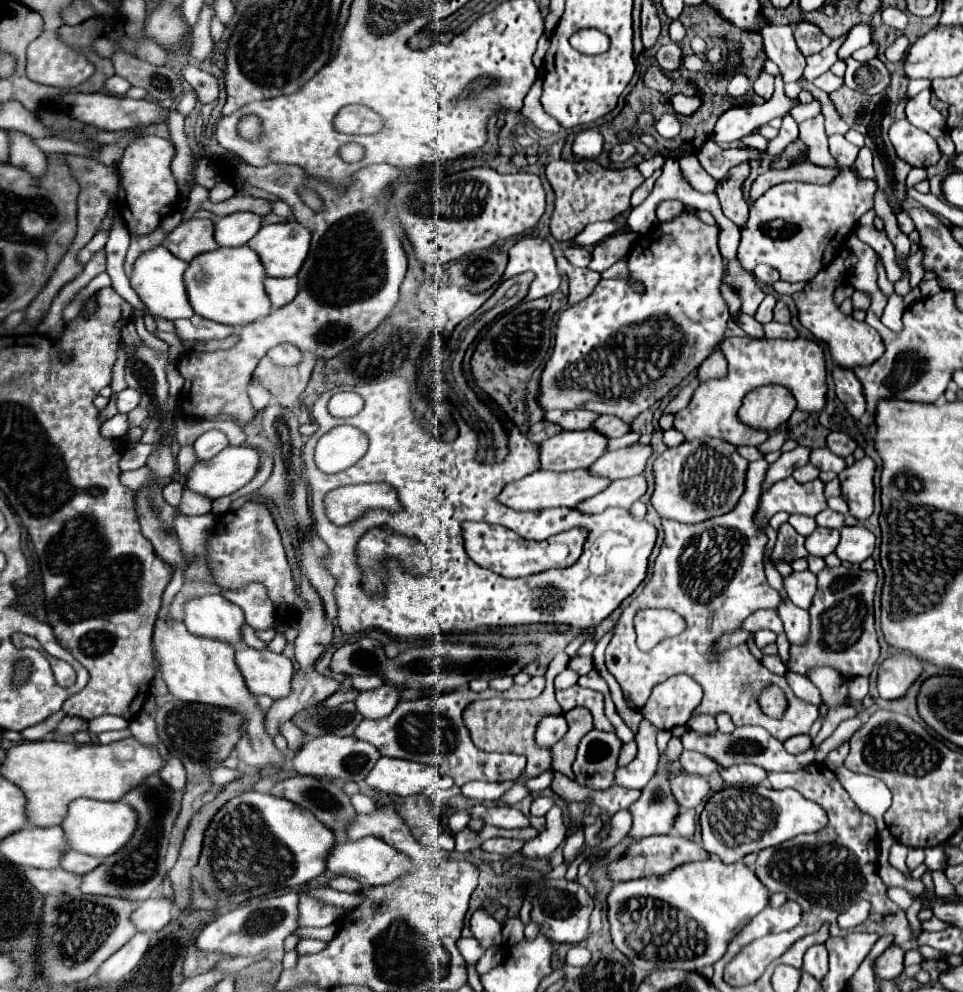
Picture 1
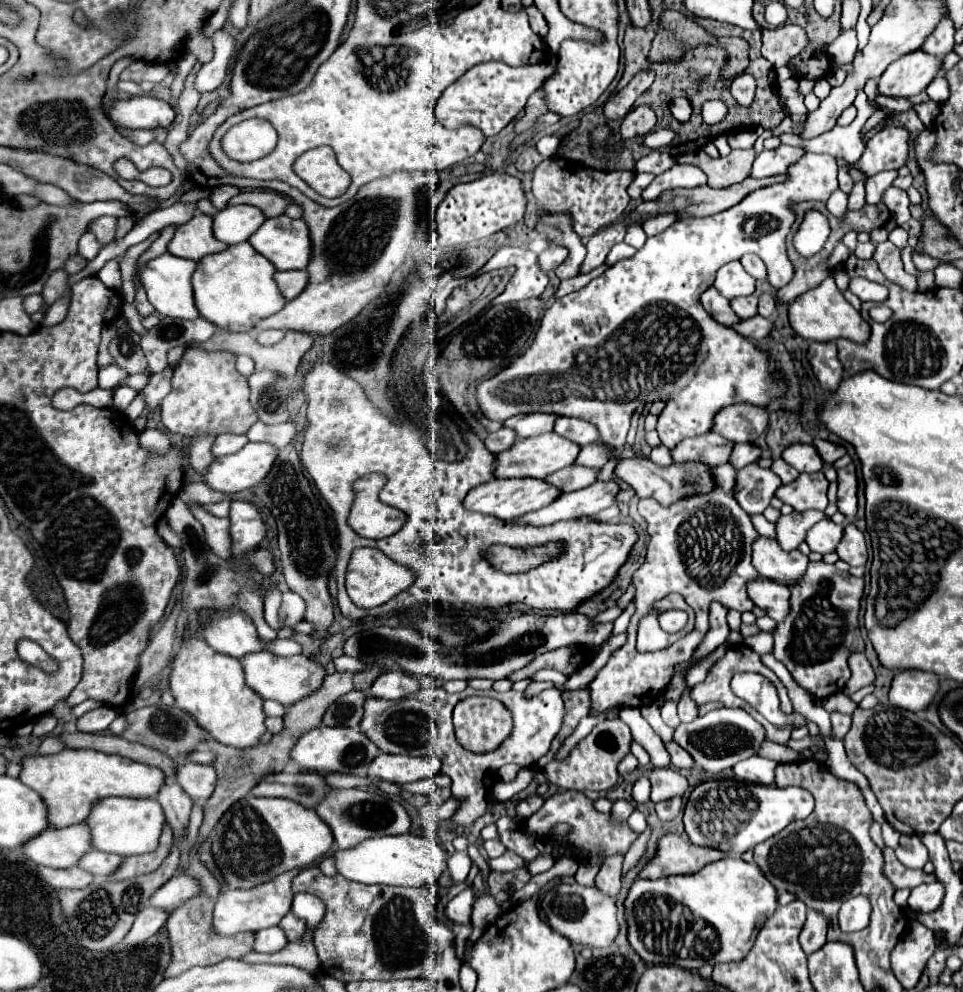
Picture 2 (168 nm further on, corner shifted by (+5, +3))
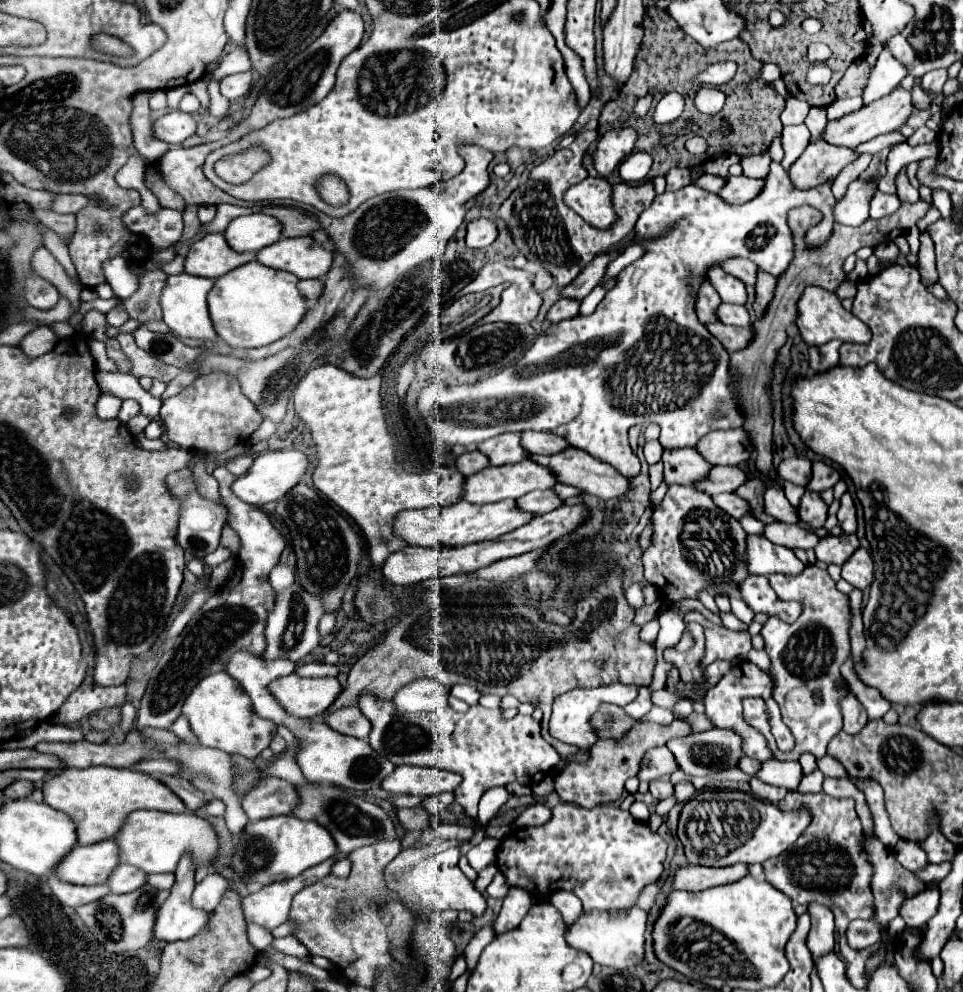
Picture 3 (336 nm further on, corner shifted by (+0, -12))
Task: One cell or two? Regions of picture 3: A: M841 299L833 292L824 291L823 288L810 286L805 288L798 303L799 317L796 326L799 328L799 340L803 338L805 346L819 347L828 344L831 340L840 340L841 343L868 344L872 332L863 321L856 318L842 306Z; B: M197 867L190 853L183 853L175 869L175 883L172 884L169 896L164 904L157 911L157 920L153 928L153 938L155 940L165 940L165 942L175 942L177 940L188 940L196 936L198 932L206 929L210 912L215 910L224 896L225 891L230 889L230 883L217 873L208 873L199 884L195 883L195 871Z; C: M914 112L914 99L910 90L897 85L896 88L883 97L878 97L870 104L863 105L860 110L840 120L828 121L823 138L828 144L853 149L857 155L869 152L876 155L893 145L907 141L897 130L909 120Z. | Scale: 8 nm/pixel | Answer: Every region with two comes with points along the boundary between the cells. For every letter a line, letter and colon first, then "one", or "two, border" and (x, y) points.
A: one
B: two, border (196, 884), (191, 892), (189, 902), (193, 907), (209, 913)
C: two, border (896, 131), (894, 129), (880, 133), (877, 136), (875, 135), (861, 142), (853, 149)

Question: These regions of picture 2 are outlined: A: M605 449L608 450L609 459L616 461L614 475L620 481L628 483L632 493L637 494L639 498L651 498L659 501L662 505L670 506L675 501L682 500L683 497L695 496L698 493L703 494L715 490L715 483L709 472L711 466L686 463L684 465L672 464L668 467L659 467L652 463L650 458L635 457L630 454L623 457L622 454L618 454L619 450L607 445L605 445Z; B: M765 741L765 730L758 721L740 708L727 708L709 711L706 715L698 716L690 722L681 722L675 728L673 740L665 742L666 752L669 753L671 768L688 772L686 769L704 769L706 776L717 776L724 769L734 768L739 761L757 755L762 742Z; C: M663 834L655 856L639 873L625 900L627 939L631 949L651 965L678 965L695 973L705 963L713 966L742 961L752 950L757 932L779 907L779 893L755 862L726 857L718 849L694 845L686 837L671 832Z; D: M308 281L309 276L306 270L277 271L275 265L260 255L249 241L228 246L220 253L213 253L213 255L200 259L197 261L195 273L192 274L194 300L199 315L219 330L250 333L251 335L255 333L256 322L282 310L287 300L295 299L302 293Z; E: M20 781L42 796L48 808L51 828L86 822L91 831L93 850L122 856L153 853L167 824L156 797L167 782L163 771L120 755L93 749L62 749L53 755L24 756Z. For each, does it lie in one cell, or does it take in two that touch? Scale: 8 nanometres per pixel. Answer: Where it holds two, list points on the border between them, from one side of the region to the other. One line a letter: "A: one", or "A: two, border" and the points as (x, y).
A: one
B: two, border (672, 740), (693, 760), (694, 768)
C: two, border (725, 858), (708, 862), (698, 872), (691, 874), (671, 874), (654, 879), (639, 878)
D: two, border (277, 272), (273, 275), (273, 279), (286, 300)
E: two, border (123, 797), (108, 796), (99, 798), (92, 805), (85, 819), (86, 821)

